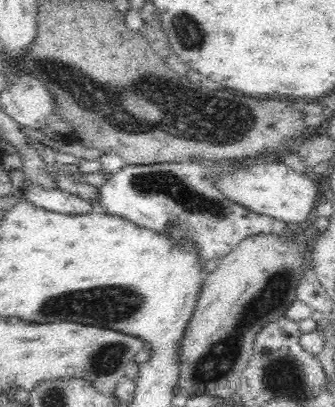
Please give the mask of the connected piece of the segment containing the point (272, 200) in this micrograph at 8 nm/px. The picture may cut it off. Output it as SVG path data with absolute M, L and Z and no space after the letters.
M282 160L254 164L235 169L231 172L222 172L215 177L215 185L222 196L234 204L249 209L258 215L266 215L275 220L292 223L294 225L304 222L314 213L318 197L319 178L308 178L304 173L297 172L284 164Z

